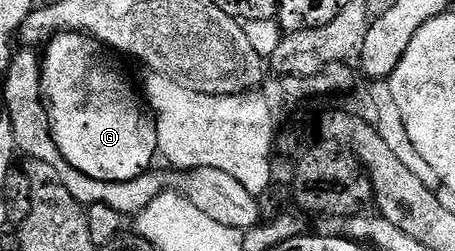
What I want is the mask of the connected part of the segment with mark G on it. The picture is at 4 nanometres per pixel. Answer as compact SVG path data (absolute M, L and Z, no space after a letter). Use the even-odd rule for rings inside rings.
M63 31L53 36L42 51L40 84L44 90L44 105L48 109L52 139L62 157L66 157L68 164L86 177L107 183L121 183L138 178L155 164L152 162L158 159L156 125L138 91L136 96L131 81L118 68L108 67L105 71L100 71L100 59L96 56L96 49L97 41L86 34Z

